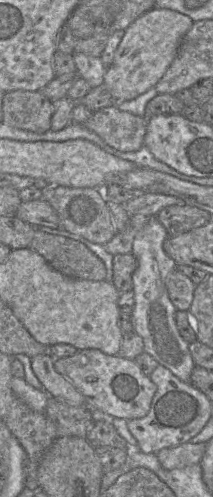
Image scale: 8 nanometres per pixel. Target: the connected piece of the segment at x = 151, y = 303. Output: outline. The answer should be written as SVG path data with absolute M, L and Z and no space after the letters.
M155 216L150 217L134 239L132 254L137 260L137 268L132 277L135 303L131 315L134 331L143 339L144 352L180 380L190 382L191 372L196 365L189 351L189 343L182 338L177 329L176 308L169 299L166 287L166 278L176 266L176 262L163 249L163 243L168 236L166 229Z

